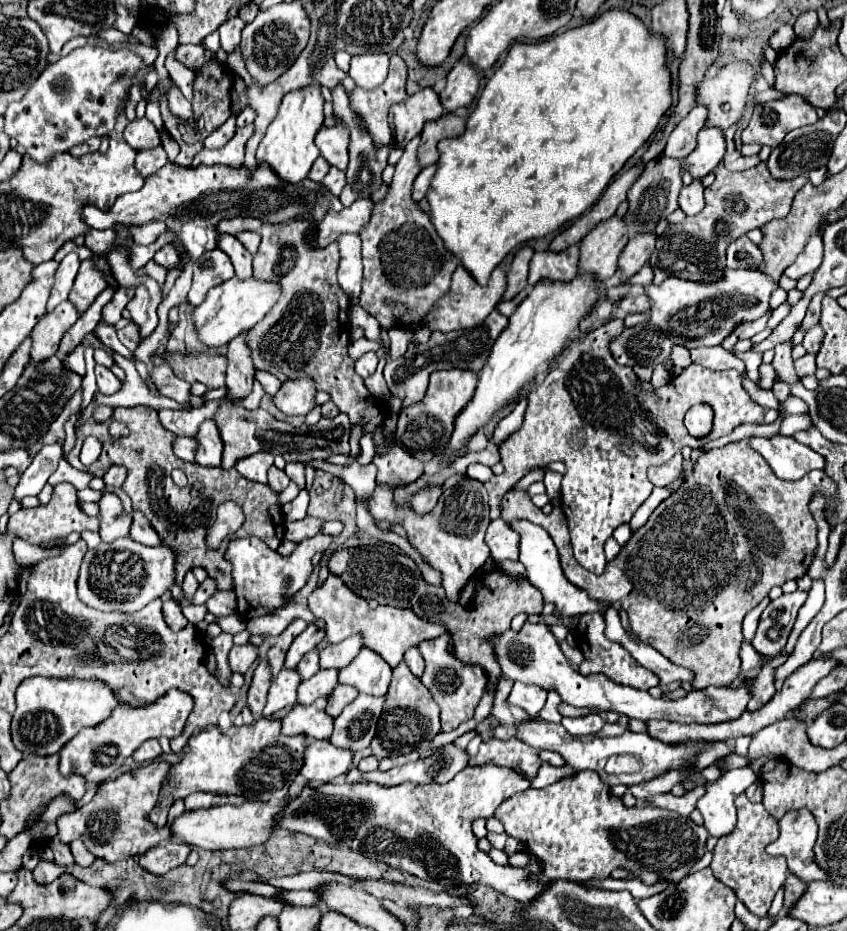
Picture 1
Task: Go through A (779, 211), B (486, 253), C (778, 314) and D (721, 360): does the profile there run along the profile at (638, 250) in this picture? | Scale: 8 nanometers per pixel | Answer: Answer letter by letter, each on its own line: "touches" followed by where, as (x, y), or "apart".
A: touches (653, 250)
B: apart
C: apart
D: apart

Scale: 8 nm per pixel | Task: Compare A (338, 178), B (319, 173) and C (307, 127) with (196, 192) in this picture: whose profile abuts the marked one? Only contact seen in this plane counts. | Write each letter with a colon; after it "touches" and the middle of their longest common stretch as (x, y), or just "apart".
A: touches (327, 191)
B: touches (313, 180)
C: touches (278, 176)

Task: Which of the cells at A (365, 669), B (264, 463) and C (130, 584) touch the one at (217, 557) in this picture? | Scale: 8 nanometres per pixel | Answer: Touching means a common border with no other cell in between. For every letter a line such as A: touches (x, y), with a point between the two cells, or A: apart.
A: apart
B: touches (248, 479)
C: touches (175, 563)

